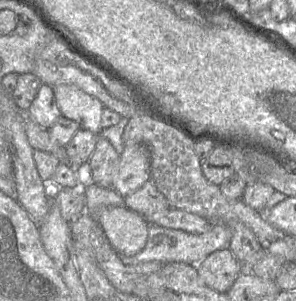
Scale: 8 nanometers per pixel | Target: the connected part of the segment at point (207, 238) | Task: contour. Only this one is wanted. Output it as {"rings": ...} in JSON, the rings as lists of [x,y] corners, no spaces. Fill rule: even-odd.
{"rings":[[[211,222],[209,231],[201,234],[189,233],[179,229],[162,227],[155,223],[148,223],[148,235],[144,247],[134,256],[122,256],[124,264],[138,264],[149,261],[162,263],[180,262],[197,266],[211,253],[227,247],[231,238],[231,229],[223,222]]]}

